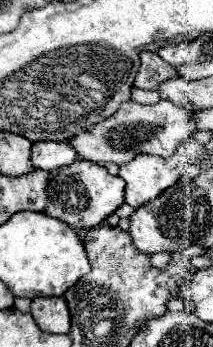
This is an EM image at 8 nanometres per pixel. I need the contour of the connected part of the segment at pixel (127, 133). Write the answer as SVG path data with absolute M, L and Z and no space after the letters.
M162 99L156 105L138 105L134 101L128 101L118 113L114 113L106 121L100 121L92 129L76 135L70 141L70 145L86 161L94 161L94 163L112 161L124 165L140 153L170 157L176 151L178 143L192 137L194 133L196 133L196 121L192 121L186 109L172 105L172 101Z

